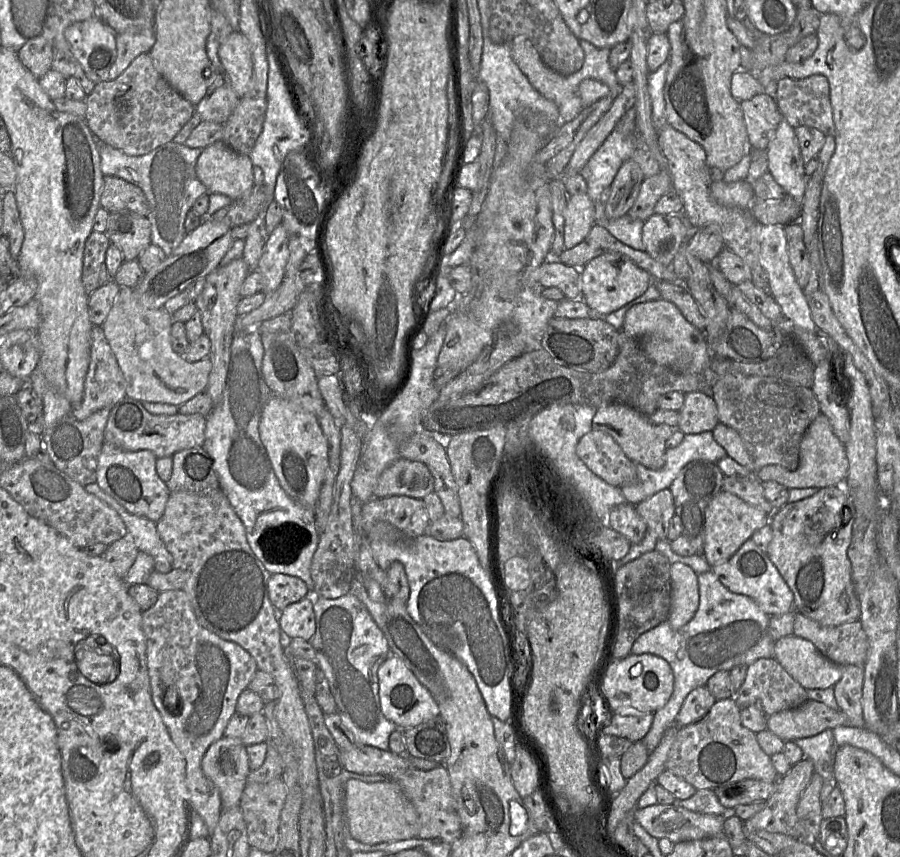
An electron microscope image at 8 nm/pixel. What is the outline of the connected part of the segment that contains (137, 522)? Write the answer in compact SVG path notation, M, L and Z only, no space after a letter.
M97 482L86 485L85 489L87 492L97 496L121 516L139 551L149 554L156 561L167 561L172 564L173 568L177 568L172 555L158 533L157 525L154 521L130 513L113 497L104 492Z

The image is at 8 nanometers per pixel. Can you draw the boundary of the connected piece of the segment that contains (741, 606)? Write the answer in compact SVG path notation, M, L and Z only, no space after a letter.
M712 571L698 575L699 607L694 617L679 630L674 630L668 620L651 630L641 634L633 643L631 653L654 654L665 659L674 674L674 690L664 707L654 714L652 725L642 739L649 754L658 746L667 729L676 724L676 717L687 695L694 689L706 686L708 679L718 671L728 671L735 666L749 666L761 658L773 658L775 639L769 632L769 618L757 603L742 594L731 592L716 577Z

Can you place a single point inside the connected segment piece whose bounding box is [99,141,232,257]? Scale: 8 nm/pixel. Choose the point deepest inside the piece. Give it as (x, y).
(167, 175)

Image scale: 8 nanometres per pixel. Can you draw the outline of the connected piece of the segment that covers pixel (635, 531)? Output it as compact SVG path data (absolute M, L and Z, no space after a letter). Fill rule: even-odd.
M624 503L615 506L609 513L603 527L609 527L622 534L631 544L642 541L647 531L647 525L636 512L635 506Z

